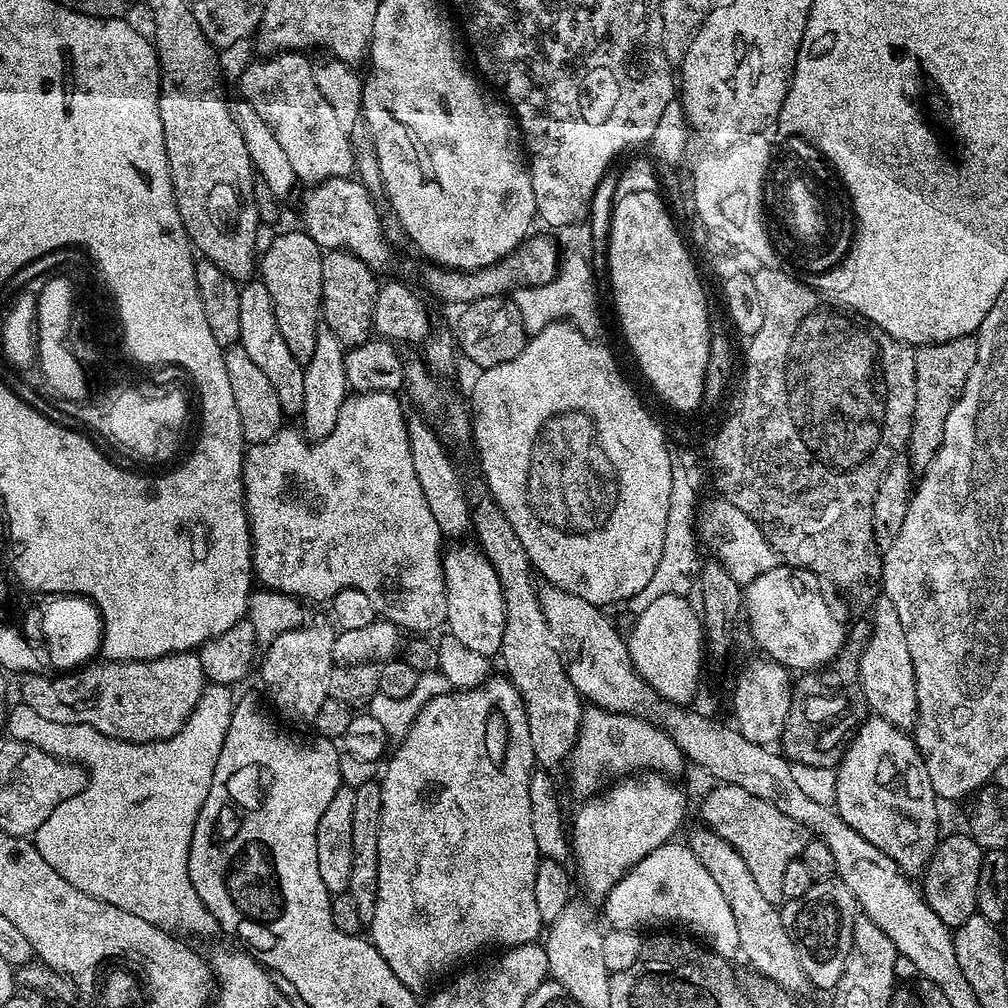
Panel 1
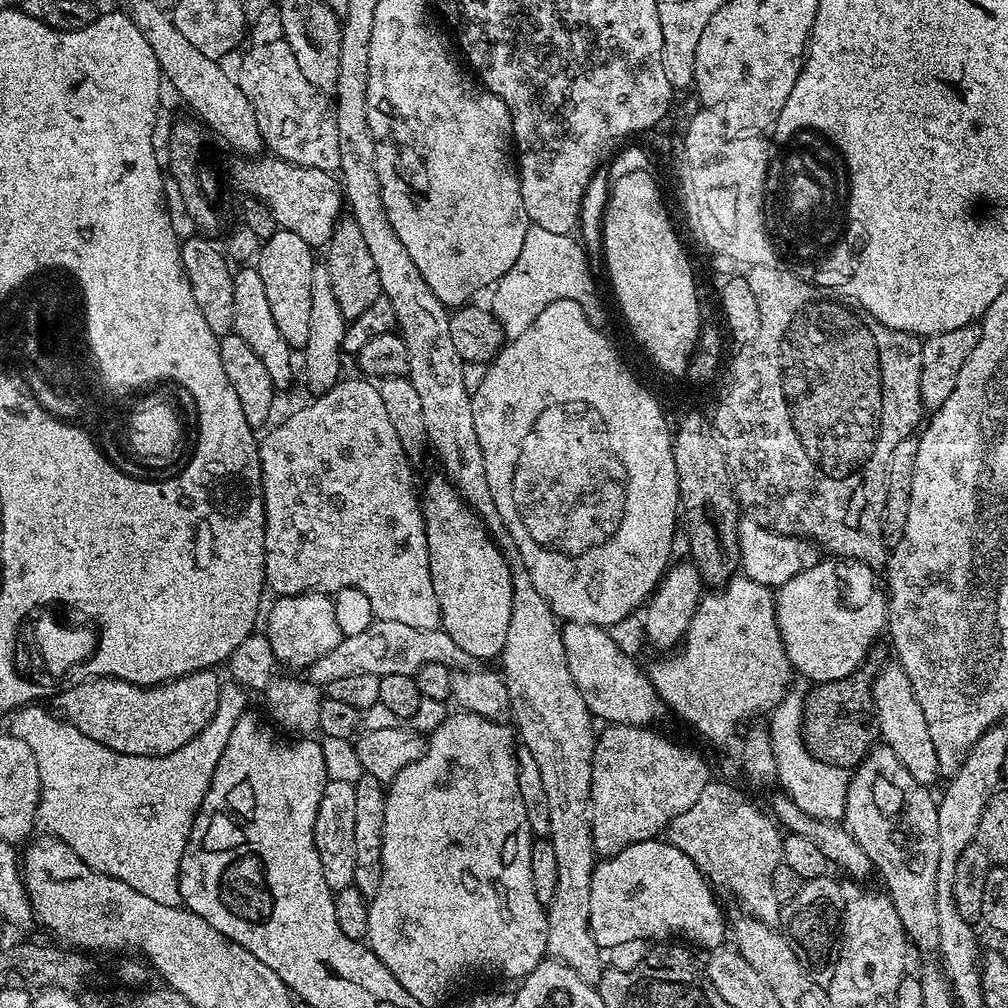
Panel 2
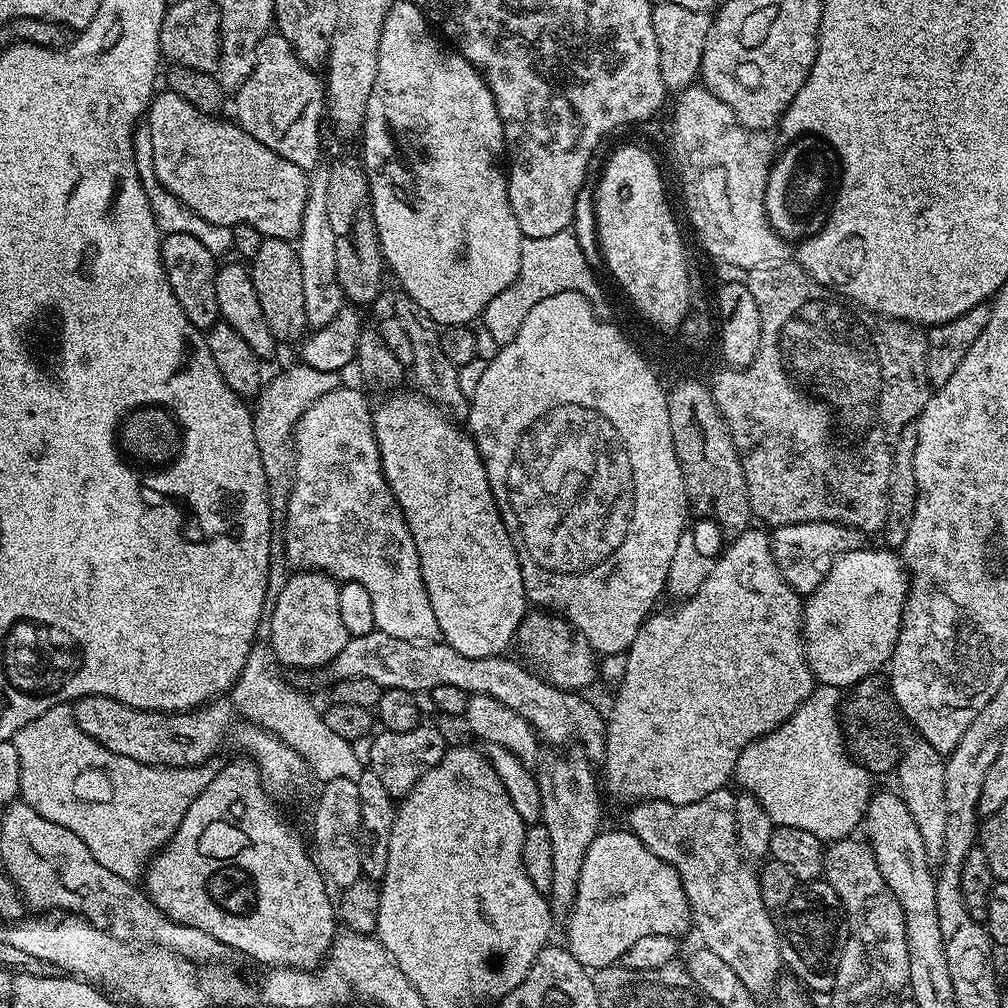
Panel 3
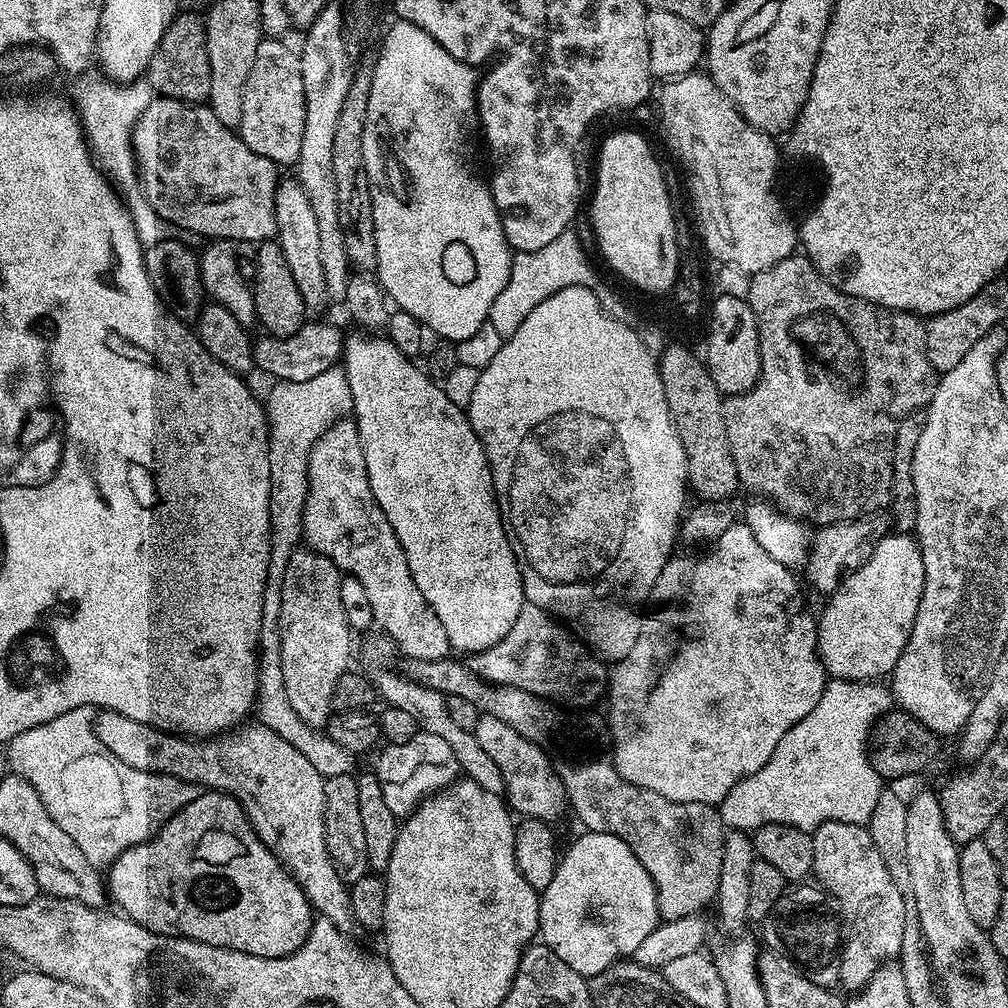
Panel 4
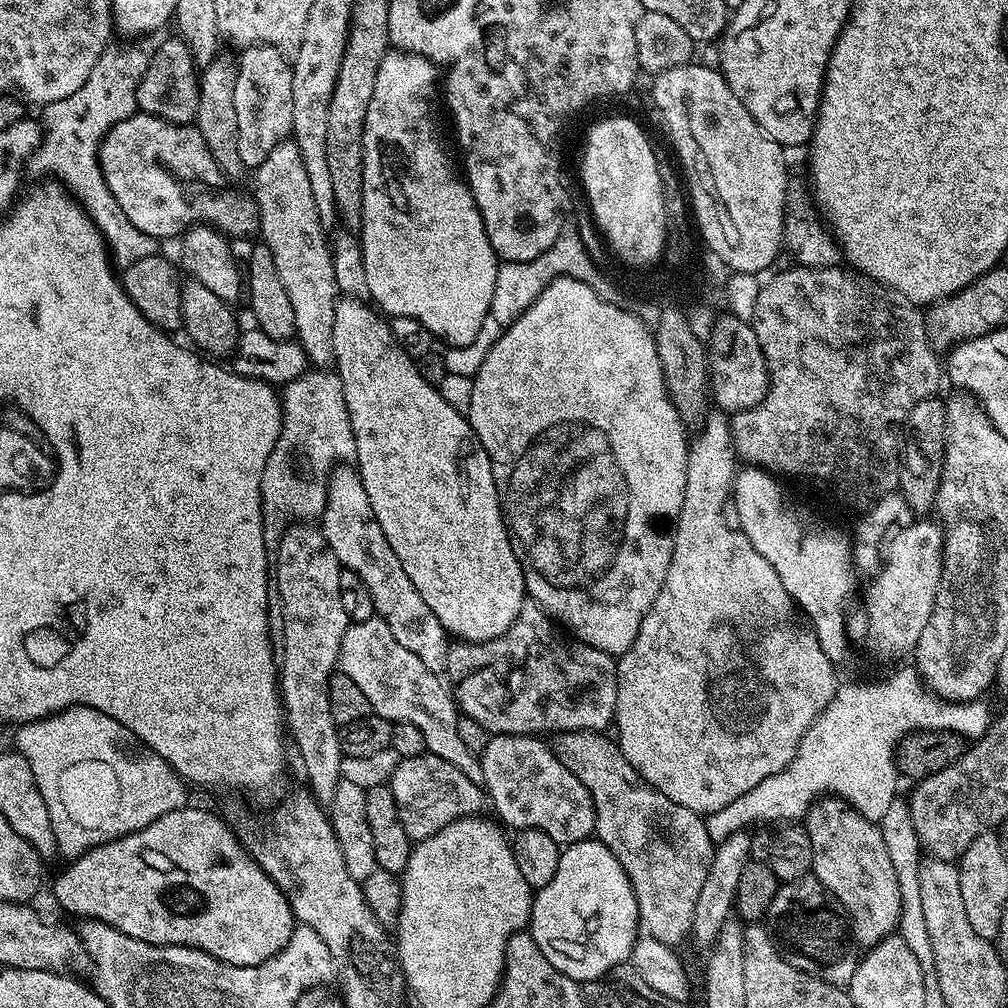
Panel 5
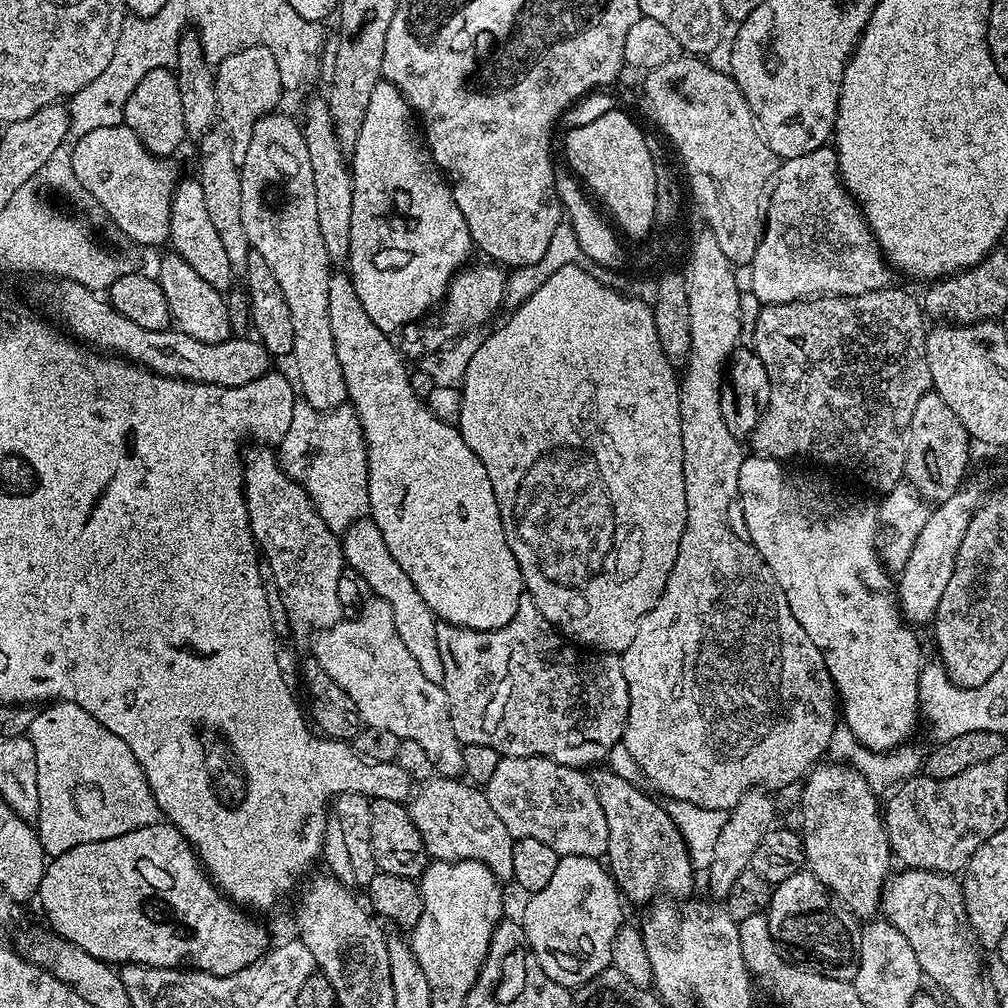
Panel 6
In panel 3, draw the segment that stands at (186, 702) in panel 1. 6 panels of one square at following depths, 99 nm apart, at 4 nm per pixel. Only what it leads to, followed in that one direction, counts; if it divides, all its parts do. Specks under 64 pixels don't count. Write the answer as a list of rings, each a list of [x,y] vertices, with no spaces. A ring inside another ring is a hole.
[[[83,696],[81,700],[72,704],[72,713],[78,722],[78,726],[94,742],[106,746],[119,756],[134,758],[134,762],[143,764],[154,764],[157,768],[192,768],[195,764],[206,764],[213,759],[212,756],[220,748],[224,735],[232,728],[232,716],[234,709],[231,699],[217,698],[209,700],[190,712],[147,712],[138,710],[134,706],[126,706],[114,698],[105,696]]]

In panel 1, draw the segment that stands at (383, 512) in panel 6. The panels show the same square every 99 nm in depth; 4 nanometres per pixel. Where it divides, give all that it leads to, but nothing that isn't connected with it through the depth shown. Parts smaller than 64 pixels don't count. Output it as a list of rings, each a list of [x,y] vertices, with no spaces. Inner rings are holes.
[[[456,542],[444,553],[444,581],[446,582],[446,628],[458,642],[464,643],[469,650],[492,658],[499,653],[502,646],[502,630],[506,626],[506,606],[502,602],[502,582],[494,574],[494,566],[484,557],[479,547],[472,548],[468,542]]]

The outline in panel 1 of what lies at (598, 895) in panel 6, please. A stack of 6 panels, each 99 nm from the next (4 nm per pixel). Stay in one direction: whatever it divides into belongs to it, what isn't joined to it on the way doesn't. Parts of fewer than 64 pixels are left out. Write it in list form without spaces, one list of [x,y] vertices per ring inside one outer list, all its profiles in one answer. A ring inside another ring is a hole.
[[[669,842],[663,844],[658,850],[654,850],[650,854],[646,854],[646,858],[642,858],[642,862],[638,862],[629,872],[620,879],[613,888],[608,891],[608,896],[603,902],[602,911],[608,919],[606,922],[608,928],[617,928],[618,930],[630,930],[631,932],[640,932],[644,928],[652,928],[648,930],[683,930],[685,933],[691,934],[697,941],[703,942],[711,951],[717,952],[723,960],[732,962],[740,956],[740,943],[738,942],[738,926],[734,923],[734,914],[730,911],[730,905],[726,903],[726,897],[722,894],[722,889],[714,882],[714,878],[710,878],[710,874],[706,870],[706,866],[702,866],[702,862],[698,862],[698,858],[688,848],[687,843]]]

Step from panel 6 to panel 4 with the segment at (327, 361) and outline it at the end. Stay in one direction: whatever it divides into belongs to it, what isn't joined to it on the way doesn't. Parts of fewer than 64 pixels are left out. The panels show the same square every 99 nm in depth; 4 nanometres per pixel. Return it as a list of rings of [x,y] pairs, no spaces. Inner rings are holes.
[[[295,178],[281,179],[276,189],[275,239],[286,258],[286,266],[290,266],[294,286],[298,286],[298,294],[302,294],[305,309],[322,307],[326,304],[326,297],[322,258],[318,247],[318,222],[314,219],[314,212],[310,210],[310,198],[306,198],[306,190],[302,190],[300,181]]]

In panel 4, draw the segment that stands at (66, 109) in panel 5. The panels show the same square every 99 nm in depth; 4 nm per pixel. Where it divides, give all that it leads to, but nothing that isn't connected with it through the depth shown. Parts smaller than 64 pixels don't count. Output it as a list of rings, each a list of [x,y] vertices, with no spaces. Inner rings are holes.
[[[103,74],[92,76],[76,92],[74,107],[80,125],[84,128],[84,138],[92,153],[93,161],[102,169],[113,185],[118,186],[122,199],[128,205],[128,213],[136,227],[141,245],[157,244],[169,239],[170,225],[168,221],[153,210],[140,185],[140,177],[136,167],[136,157],[132,155],[132,131],[142,118],[142,110],[150,106],[154,99],[154,89],[147,79],[121,82],[110,80]]]

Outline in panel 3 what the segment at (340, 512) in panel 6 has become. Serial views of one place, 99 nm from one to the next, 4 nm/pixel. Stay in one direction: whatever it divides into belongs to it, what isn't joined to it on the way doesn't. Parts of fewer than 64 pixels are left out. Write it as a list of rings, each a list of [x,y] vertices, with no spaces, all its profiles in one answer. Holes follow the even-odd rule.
[[[296,362],[293,368],[282,369],[269,384],[267,381],[261,387],[259,396],[255,397],[254,407],[251,409],[254,442],[258,442],[258,454],[266,470],[273,525],[283,525],[284,512],[288,508],[294,467],[294,437],[298,422],[302,414],[306,414],[306,410],[310,410],[310,406],[314,406],[314,402],[322,398],[322,394],[330,394],[330,390],[341,387],[340,379],[342,379],[341,373],[314,370],[303,362]]]

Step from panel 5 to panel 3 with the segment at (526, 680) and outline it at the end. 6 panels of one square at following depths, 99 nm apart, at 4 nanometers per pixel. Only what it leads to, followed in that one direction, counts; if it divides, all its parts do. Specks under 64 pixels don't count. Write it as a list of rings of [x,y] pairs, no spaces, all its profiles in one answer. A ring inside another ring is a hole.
[[[542,610],[525,613],[517,632],[516,644],[525,656],[523,659],[557,688],[575,692],[584,690],[596,676],[598,658],[589,640],[563,617]]]

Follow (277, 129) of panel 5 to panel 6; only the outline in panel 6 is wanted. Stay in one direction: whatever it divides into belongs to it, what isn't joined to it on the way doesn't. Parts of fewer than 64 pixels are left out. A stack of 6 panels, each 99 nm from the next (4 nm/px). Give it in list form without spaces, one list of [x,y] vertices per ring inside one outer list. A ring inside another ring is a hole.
[[[262,46],[244,48],[215,65],[214,71],[218,112],[222,118],[224,115],[222,124],[232,140],[232,156],[236,161],[243,162],[254,126],[263,116],[273,115],[279,109],[276,107],[279,106],[280,99],[286,95],[276,55]]]

